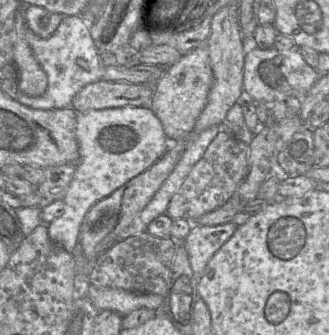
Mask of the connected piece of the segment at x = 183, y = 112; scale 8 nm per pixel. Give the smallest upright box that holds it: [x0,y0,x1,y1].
[150,45,214,141]

